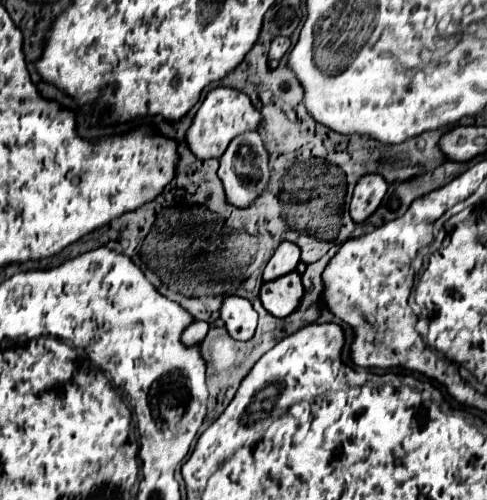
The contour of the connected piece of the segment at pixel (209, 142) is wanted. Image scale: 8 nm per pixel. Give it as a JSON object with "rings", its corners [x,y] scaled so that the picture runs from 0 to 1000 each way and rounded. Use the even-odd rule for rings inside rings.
{"rings":[[[444,174],[431,178],[419,206],[411,210],[394,254],[386,258],[386,290],[390,302],[407,314],[407,318],[431,318],[431,314],[456,314],[456,306],[464,302],[464,294],[472,290],[472,282],[505,262],[530,262],[538,246],[538,226],[517,214],[517,202],[509,190],[485,182],[485,178],[468,178],[468,174]]]}

